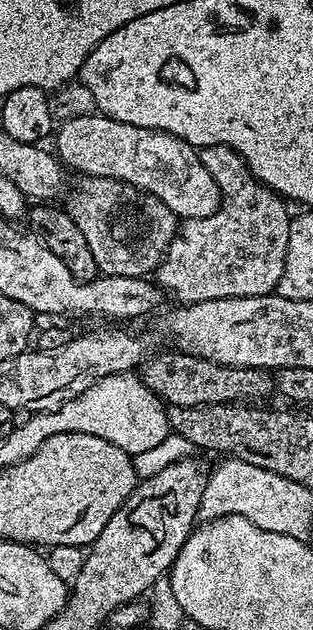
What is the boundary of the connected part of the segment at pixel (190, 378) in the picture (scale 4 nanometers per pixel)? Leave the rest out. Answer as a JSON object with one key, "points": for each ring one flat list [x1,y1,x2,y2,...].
{"points":[[180,352,173,354,157,354,146,357,139,367,141,383,151,393,157,395,169,406,206,406,208,402,236,402,238,404,261,404,264,398,274,397,275,378,268,370,251,368,250,366,224,366,211,360,203,360,199,356,191,356]]}

